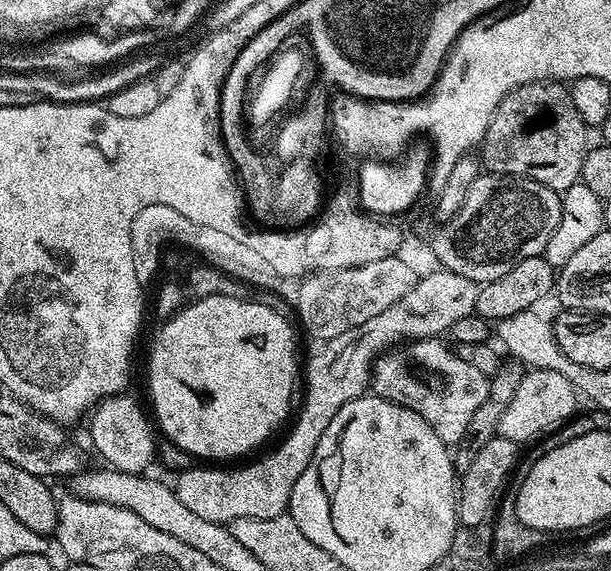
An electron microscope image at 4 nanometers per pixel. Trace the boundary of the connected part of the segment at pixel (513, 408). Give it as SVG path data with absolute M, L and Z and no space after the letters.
M529 370L518 385L518 393L514 393L514 401L510 401L506 413L502 413L498 434L518 445L531 444L569 422L577 414L576 399L576 388L569 379L562 377L562 373Z

